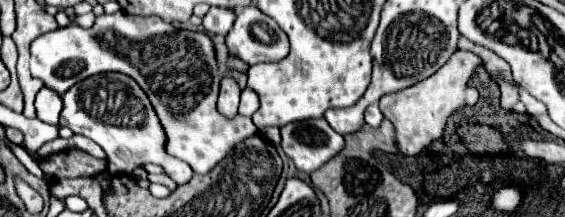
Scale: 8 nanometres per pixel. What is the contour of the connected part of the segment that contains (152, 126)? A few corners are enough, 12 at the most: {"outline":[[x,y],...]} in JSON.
{"outline":[[128,75],[62,95],[42,87],[36,117],[96,141],[110,175],[160,165],[178,185],[190,165],[164,151],[164,127]]}

